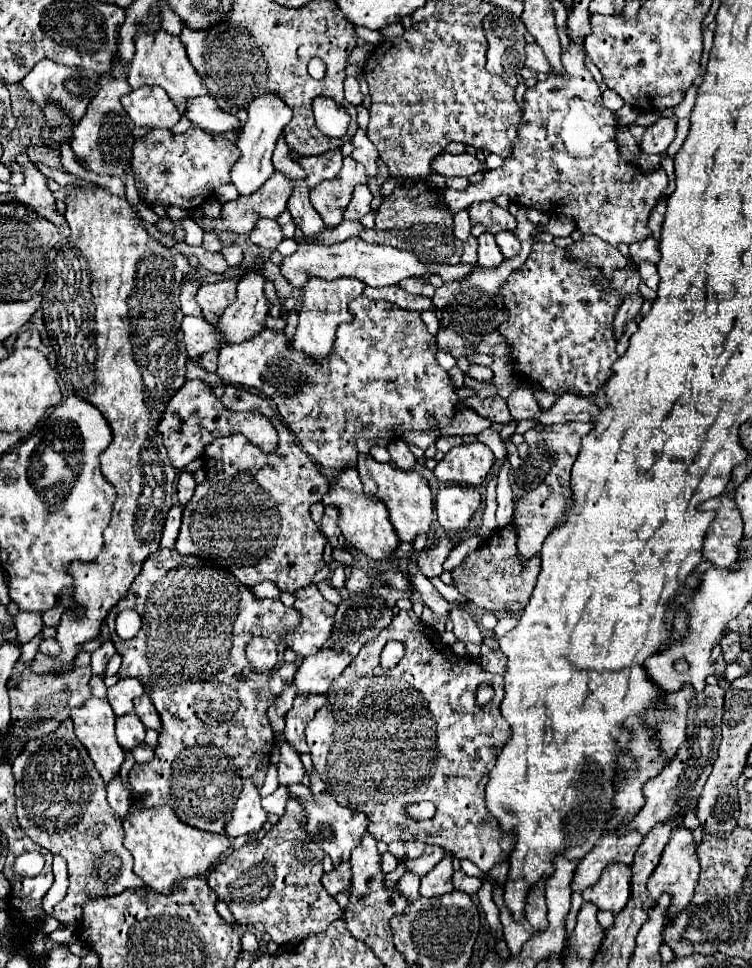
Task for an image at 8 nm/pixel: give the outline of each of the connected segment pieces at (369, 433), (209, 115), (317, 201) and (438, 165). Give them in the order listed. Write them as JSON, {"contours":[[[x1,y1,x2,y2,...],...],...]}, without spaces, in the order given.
{"contours":[[[365,295,353,299,349,305,353,321,337,327,337,339,331,355,311,359,309,355,303,355,303,351,295,351,285,333,275,333,265,327,253,339,239,345,221,347,217,375,227,385,235,383,253,387,267,395,277,405,287,427,295,433,303,451,327,469,355,467,359,453,369,453,371,445,386,447,391,441,399,439,403,431,437,431,439,437,463,437,477,435,491,427,487,417,481,417,457,397,455,385,451,383,447,371,435,359,435,337,429,335,417,311,407,311,389,301,375,301]],[[209,95,195,97,195,99,187,101,185,117,189,117,189,121,195,127,199,127,207,133,227,133,227,131,239,131,241,129,239,117,219,109,215,99]],[[351,156,343,160,343,169,335,179,319,183,319,187,311,189,311,205,323,217,327,227,339,225,343,217,343,209,347,207,347,199,351,199,353,187,357,183,367,183,367,173,361,163]],[[441,153,431,161,431,171,443,177,471,177,473,173,485,173,487,169,485,163,479,161,475,155]]]}

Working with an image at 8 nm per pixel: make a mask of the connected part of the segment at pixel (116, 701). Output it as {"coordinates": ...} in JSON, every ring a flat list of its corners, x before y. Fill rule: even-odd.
{"coordinates":[[127,677,127,679,119,679,113,687,109,687,107,701,111,703,115,715,125,715,125,713,133,711,133,701,143,693,145,693,145,689,139,683,139,679]]}

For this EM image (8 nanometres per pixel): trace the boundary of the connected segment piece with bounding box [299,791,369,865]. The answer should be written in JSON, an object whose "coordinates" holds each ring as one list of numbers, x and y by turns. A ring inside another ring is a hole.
{"coordinates":[[323,791,319,795,313,795,313,801,299,799,299,803,305,809,305,819,307,819,305,827,307,827,307,833,333,859,333,865,337,865,343,859,349,859,349,853,361,843,361,835,367,829,369,819,363,813,359,813,359,811,341,807,327,791]]}

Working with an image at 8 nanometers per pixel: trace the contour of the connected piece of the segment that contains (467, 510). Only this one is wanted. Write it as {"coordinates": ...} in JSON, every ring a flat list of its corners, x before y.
{"coordinates":[[465,485,443,487,435,497,437,521,449,533,459,535,467,529,479,505,481,505,481,493,475,487]]}

